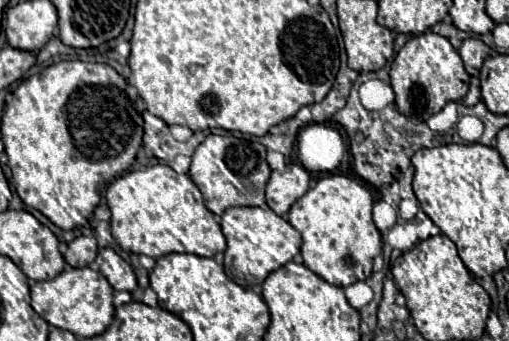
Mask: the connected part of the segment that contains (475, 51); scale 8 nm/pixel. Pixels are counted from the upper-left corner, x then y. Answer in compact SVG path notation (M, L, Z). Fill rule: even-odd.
M469 37L463 41L461 49L459 49L459 55L465 63L465 71L471 75L471 77L479 77L479 69L483 65L483 61L491 55L491 49L477 37Z

